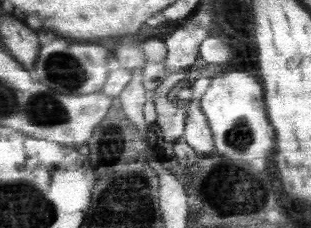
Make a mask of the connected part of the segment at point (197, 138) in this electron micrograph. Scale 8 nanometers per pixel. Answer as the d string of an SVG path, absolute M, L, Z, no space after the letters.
M197 99L189 100L182 139L187 141L198 156L210 156L215 151L207 117L203 114L200 101Z

